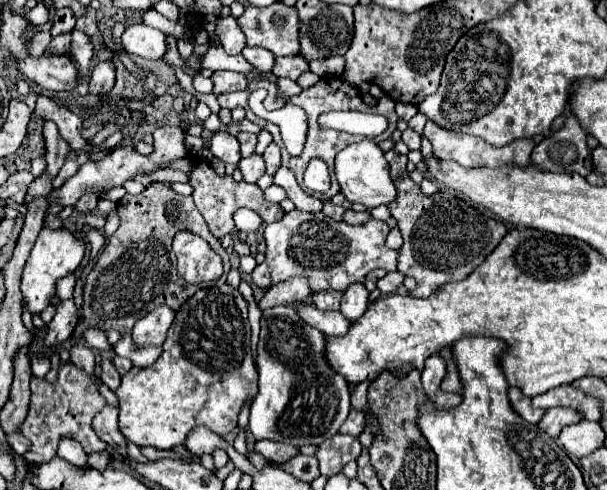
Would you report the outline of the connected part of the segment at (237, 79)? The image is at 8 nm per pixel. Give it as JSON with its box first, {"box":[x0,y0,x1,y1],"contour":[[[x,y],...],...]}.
{"box":[211,70,247,94],"contour":[[[217,70],[211,76],[213,84],[215,84],[215,94],[223,94],[223,92],[235,92],[235,90],[243,90],[247,86],[247,78],[241,72],[227,72],[227,70]]]}

